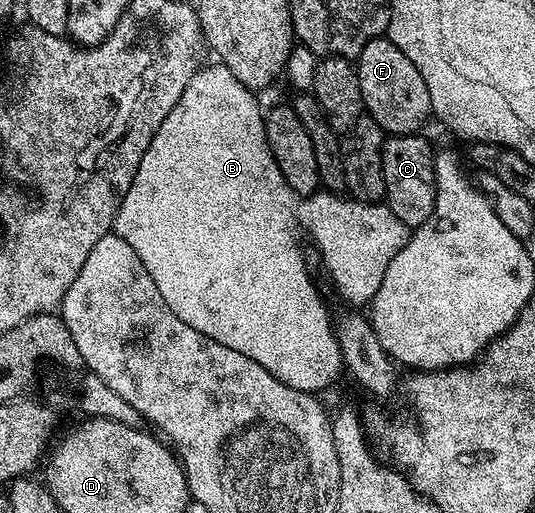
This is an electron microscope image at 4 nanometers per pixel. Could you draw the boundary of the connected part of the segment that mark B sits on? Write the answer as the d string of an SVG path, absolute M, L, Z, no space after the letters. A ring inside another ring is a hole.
M217 61L211 63L211 67L203 66L199 69L191 77L187 87L187 92L194 99L194 119L192 119L194 123L190 123L190 145L182 145L178 151L180 155L174 153L174 159L170 163L168 163L168 159L166 159L166 165L162 163L162 169L166 167L166 175L162 175L162 177L150 177L150 169L154 169L154 175L158 175L160 165L156 165L156 163L140 165L140 169L136 169L136 177L132 177L132 185L128 189L128 193L124 193L124 201L114 218L113 234L124 237L124 241L128 241L128 245L132 245L136 257L140 257L140 261L144 261L144 269L148 269L148 277L152 277L152 281L156 281L156 289L160 289L160 297L164 297L168 309L172 309L172 313L176 313L176 317L180 317L184 321L184 325L192 325L192 329L196 329L196 333L204 333L204 337L208 337L212 341L220 341L220 345L228 345L228 349L236 349L236 353L244 353L244 357L252 357L252 361L256 361L256 365L264 365L264 369L268 369L268 373L272 373L272 377L276 377L276 381L284 381L284 385L288 385L292 389L322 393L325 387L330 387L337 381L338 374L343 374L344 364L338 337L332 326L332 315L330 319L321 297L318 296L317 289L310 284L310 275L306 272L306 259L302 256L297 241L294 240L294 226L299 223L314 238L314 243L318 246L319 253L322 254L322 263L330 270L330 279L338 286L339 293L348 302L362 303L362 305L369 304L370 300L374 298L376 289L380 289L380 281L384 277L388 265L392 265L392 257L396 257L396 253L400 253L400 249L404 249L407 241L410 240L411 228L405 227L400 221L400 217L396 217L396 213L392 213L390 208L382 203L361 203L356 198L343 197L341 194L331 193L325 189L319 189L314 194L305 197L297 195L284 181L278 168L278 162L272 157L270 146L266 140L264 111L263 108L258 108L258 103L254 100L257 99L255 92L240 81L236 81L232 69L228 69L223 63Z

